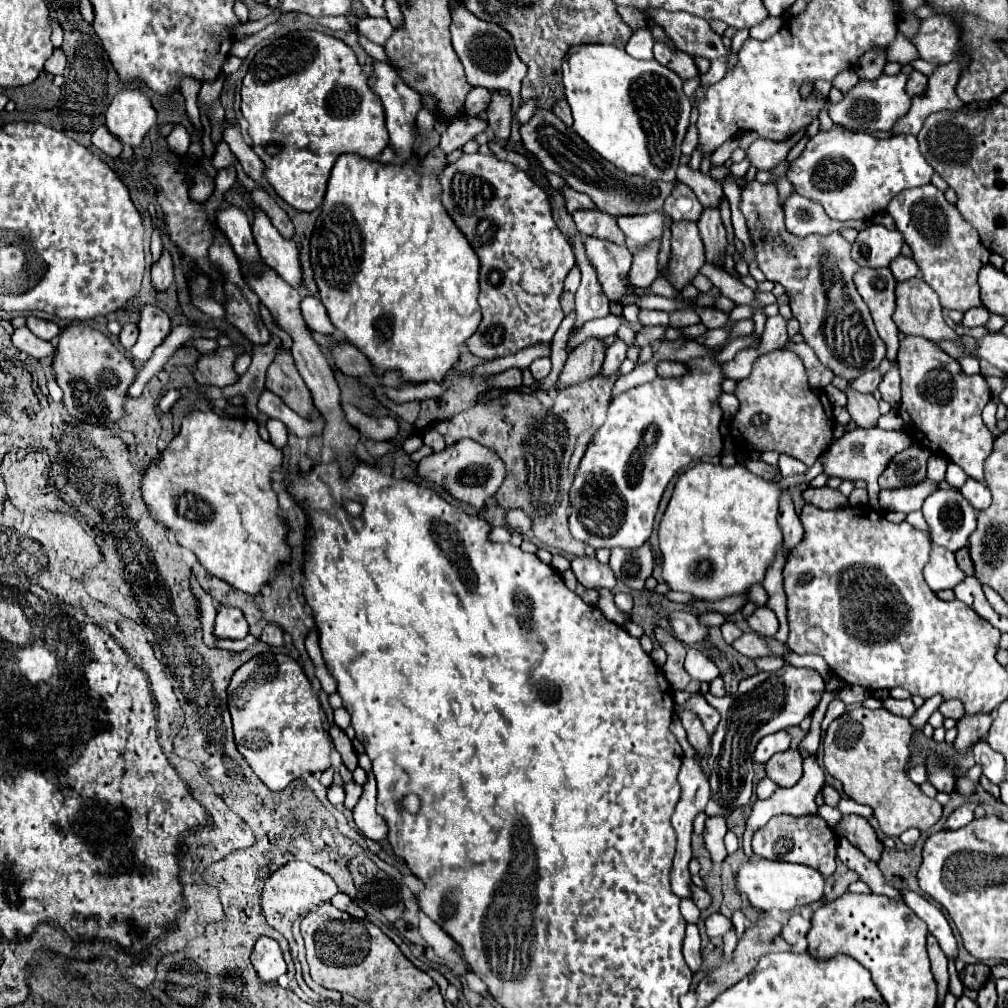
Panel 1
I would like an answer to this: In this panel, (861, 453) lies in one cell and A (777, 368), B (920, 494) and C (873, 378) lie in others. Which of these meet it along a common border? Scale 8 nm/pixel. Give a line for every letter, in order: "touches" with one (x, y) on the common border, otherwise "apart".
A: touches (828, 447)
B: touches (878, 501)
C: apart

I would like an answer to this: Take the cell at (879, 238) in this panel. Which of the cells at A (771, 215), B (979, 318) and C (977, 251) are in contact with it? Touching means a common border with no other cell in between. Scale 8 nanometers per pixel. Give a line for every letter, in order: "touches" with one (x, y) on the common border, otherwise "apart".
A: touches (853, 258)
B: apart
C: touches (901, 233)

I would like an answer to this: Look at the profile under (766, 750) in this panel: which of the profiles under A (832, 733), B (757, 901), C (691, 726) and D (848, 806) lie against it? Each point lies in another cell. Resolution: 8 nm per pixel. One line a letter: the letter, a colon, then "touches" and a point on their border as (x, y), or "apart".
A: apart
B: apart
C: apart
D: apart

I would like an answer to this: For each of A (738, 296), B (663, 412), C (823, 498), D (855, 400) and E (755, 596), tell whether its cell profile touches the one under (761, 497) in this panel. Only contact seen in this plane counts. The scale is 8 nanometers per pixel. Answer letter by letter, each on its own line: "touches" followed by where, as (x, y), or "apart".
A: apart
B: touches (694, 462)
C: apart
D: apart
E: touches (752, 585)

